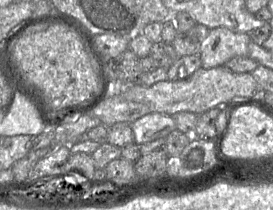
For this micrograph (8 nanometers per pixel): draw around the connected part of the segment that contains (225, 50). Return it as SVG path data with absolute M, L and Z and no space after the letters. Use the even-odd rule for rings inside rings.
M225 27L210 29L199 52L201 67L220 67L234 57L248 57L250 41L247 33L233 32Z

